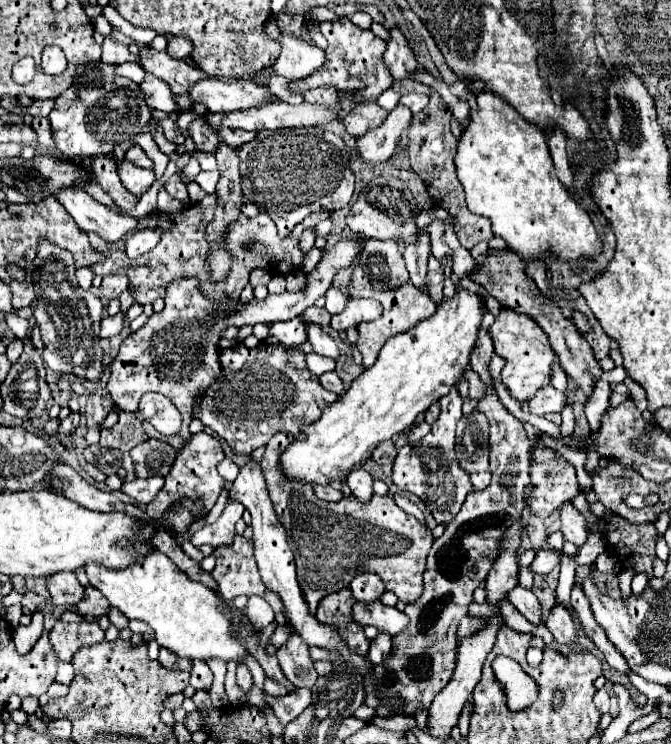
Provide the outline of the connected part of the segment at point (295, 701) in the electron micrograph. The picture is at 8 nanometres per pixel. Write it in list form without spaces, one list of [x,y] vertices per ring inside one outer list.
[[[298,688],[292,694],[287,694],[279,699],[264,693],[269,707],[274,710],[274,714],[278,716],[282,726],[292,722],[310,704],[310,690],[308,688]]]

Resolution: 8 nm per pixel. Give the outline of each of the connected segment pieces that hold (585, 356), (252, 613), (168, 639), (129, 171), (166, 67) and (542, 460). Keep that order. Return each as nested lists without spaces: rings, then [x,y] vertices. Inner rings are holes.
[[[490,250],[486,256],[486,264],[480,266],[480,272],[474,274],[472,278],[474,282],[482,284],[502,306],[512,308],[520,314],[528,314],[532,316],[538,326],[548,334],[552,350],[556,352],[556,356],[560,358],[560,366],[564,368],[564,372],[584,390],[584,394],[590,398],[594,384],[600,380],[602,376],[602,368],[598,364],[598,360],[592,354],[590,344],[580,336],[580,332],[576,330],[576,326],[572,324],[572,320],[568,316],[564,316],[562,308],[556,306],[552,300],[544,298],[542,292],[538,290],[538,286],[534,284],[534,280],[526,274],[526,264],[520,260],[520,256],[512,250]]]
[[[250,596],[244,612],[246,612],[248,620],[252,620],[252,626],[256,626],[256,628],[266,628],[268,624],[274,622],[274,612],[272,612],[270,604],[266,604],[260,596]]]
[[[152,552],[142,562],[120,572],[106,570],[100,564],[88,564],[84,568],[90,584],[108,598],[110,606],[116,606],[128,618],[144,620],[154,630],[156,642],[176,656],[204,662],[222,658],[224,662],[236,660],[238,664],[248,656],[246,644],[236,634],[250,624],[236,618],[236,610],[230,610],[232,616],[220,612],[218,594],[206,584],[190,580],[166,554]]]
[[[124,160],[118,168],[118,174],[120,174],[120,180],[122,184],[136,196],[142,196],[148,192],[148,188],[156,182],[156,176],[152,170],[144,170],[144,168],[138,168],[134,164],[130,164],[128,160]]]
[[[142,46],[140,58],[142,58],[142,68],[146,72],[162,78],[176,96],[188,94],[188,88],[192,84],[196,84],[196,80],[204,78],[202,70],[196,70],[182,60],[172,60],[166,50],[158,52],[150,46]]]
[[[540,438],[540,442],[534,444],[530,474],[532,474],[532,486],[534,486],[534,490],[526,494],[526,496],[528,496],[526,502],[528,502],[528,508],[532,508],[532,512],[534,512],[538,518],[546,518],[546,516],[552,514],[552,510],[556,510],[560,504],[572,502],[574,496],[580,492],[580,486],[578,486],[578,482],[576,482],[574,466],[568,464],[554,448],[550,448],[544,438]]]

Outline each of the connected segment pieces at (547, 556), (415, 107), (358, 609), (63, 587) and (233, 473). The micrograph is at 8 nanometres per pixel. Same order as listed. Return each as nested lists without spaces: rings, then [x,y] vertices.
[[[540,550],[536,554],[536,560],[532,562],[532,572],[534,574],[548,574],[558,564],[560,564],[560,552],[556,552],[556,550]]]
[[[406,94],[406,96],[402,96],[400,104],[408,106],[408,108],[416,114],[416,112],[420,112],[420,110],[426,108],[426,104],[428,104],[428,96],[426,96],[426,94]]]
[[[356,602],[352,616],[358,624],[376,626],[378,630],[388,632],[390,636],[400,634],[408,626],[408,618],[404,612],[400,612],[398,608],[384,606],[382,602],[372,602],[372,604]]]
[[[58,572],[46,578],[48,592],[52,596],[54,606],[68,606],[78,604],[84,598],[84,586],[78,584],[74,572]]]
[[[224,458],[224,460],[218,464],[218,472],[220,472],[220,476],[222,476],[228,484],[232,484],[232,482],[236,480],[236,476],[238,476],[238,466],[236,466],[230,458]]]

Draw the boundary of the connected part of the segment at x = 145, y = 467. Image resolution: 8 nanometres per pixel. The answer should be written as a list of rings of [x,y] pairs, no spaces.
[[[146,440],[132,448],[132,462],[136,478],[166,476],[176,460],[176,450],[158,440]]]

